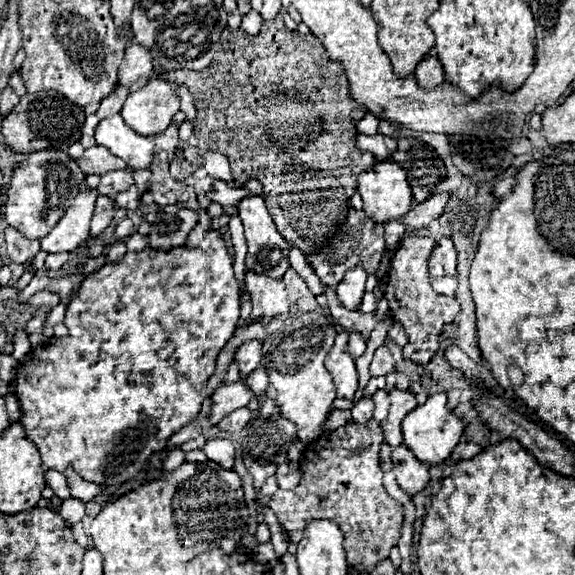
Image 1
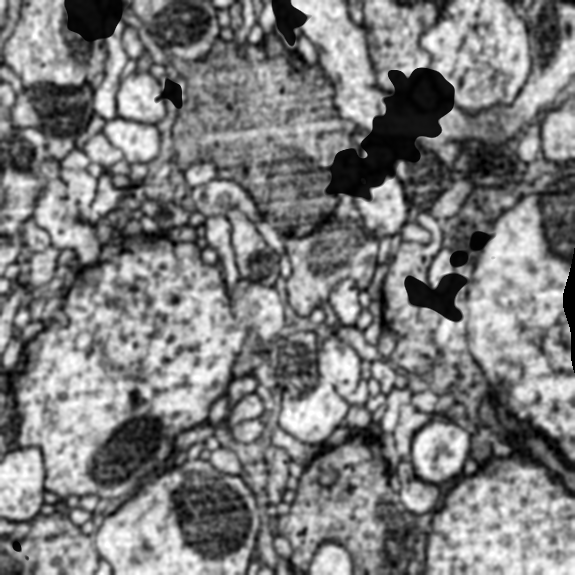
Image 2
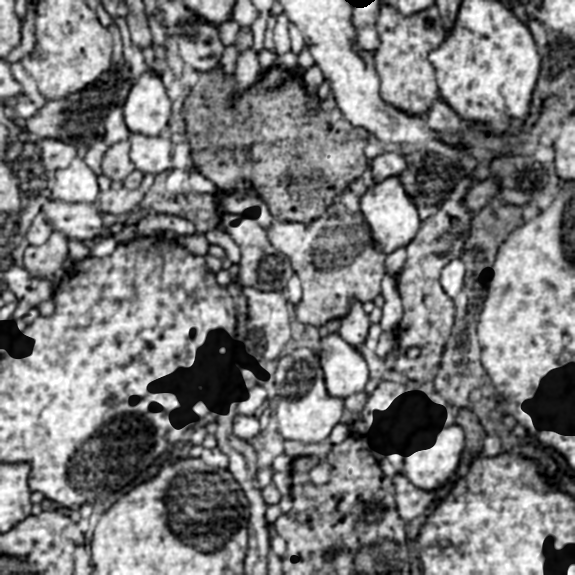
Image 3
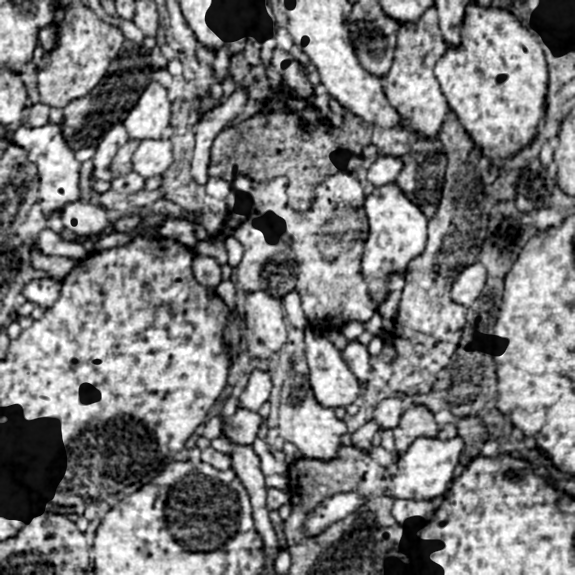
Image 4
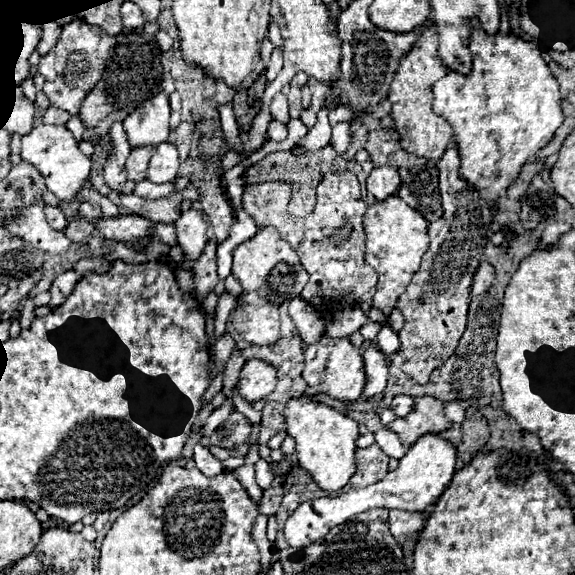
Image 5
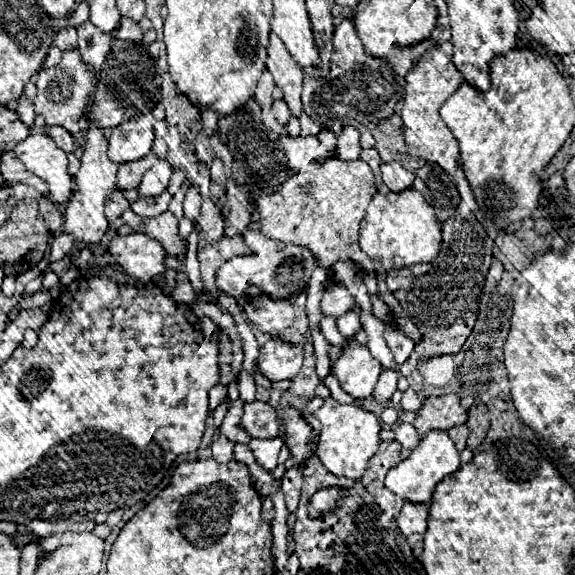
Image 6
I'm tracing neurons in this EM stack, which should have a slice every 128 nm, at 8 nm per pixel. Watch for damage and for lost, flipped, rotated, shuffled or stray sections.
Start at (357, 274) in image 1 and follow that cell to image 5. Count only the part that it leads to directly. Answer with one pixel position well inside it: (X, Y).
(377, 368)

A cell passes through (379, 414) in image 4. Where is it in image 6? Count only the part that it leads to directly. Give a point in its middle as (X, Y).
(410, 403)

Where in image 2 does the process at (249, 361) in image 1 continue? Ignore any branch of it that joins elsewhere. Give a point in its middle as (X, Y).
(241, 387)

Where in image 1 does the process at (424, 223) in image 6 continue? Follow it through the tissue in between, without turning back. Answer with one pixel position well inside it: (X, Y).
(384, 189)

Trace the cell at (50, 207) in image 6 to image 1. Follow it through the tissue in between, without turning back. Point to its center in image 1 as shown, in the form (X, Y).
(20, 251)

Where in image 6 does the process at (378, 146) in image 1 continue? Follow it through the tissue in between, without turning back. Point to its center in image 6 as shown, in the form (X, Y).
(396, 177)

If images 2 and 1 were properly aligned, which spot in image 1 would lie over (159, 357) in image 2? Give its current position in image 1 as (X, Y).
(152, 361)

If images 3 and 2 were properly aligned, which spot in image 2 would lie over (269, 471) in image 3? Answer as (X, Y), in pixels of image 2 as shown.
(276, 475)

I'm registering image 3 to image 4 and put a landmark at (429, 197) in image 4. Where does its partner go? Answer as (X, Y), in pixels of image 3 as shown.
(425, 197)

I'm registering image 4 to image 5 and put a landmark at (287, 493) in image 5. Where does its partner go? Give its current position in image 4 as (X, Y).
(296, 493)

